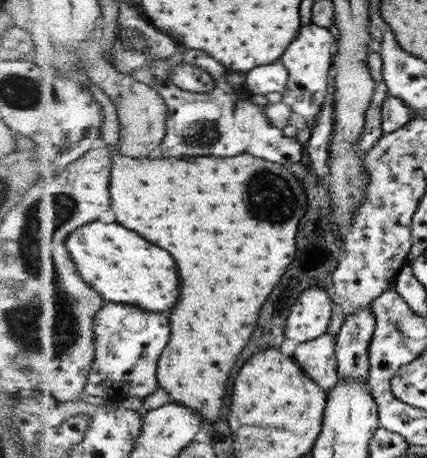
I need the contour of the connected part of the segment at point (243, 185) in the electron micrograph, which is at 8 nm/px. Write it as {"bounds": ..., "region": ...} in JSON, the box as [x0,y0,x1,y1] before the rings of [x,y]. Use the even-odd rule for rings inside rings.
{"bounds":[90,82,306,423],"region":[[[95,82],[91,83],[90,90],[102,103],[105,114],[107,115],[107,124],[105,125],[104,143],[115,149],[115,164],[111,185],[111,200],[113,203],[113,211],[118,215],[118,221],[134,231],[138,231],[140,235],[146,235],[146,239],[150,239],[152,243],[158,243],[160,247],[166,247],[168,251],[174,251],[174,257],[178,259],[178,267],[182,269],[182,303],[178,303],[178,307],[174,309],[171,323],[173,326],[173,338],[170,345],[165,351],[161,359],[159,367],[159,380],[161,387],[170,395],[171,401],[182,402],[184,405],[191,407],[195,412],[203,415],[210,423],[218,421],[222,415],[222,409],[226,405],[226,397],[228,393],[228,381],[230,375],[236,373],[234,367],[240,359],[240,355],[244,353],[244,349],[248,347],[248,343],[252,341],[254,331],[258,329],[260,317],[262,317],[262,309],[268,303],[270,295],[274,293],[274,289],[278,287],[278,283],[282,281],[282,277],[286,275],[286,271],[290,269],[290,263],[296,255],[296,227],[298,221],[304,217],[306,213],[306,195],[304,195],[304,184],[300,183],[290,171],[289,166],[280,162],[271,162],[267,159],[259,158],[250,153],[244,152],[233,158],[218,159],[218,157],[188,157],[188,159],[166,159],[166,157],[156,157],[158,161],[150,161],[148,158],[133,158],[120,152],[122,148],[121,135],[121,119],[118,107],[113,99]]]}

